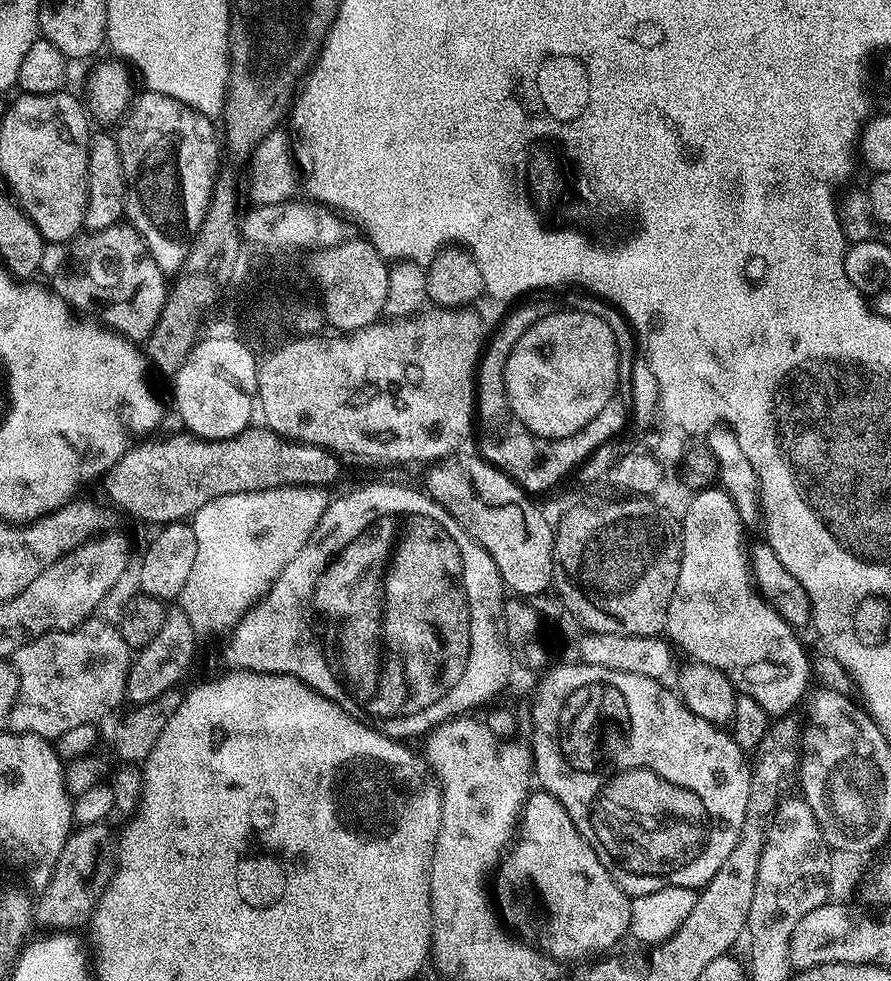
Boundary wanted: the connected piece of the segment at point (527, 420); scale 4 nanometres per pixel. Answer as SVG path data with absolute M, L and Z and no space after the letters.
M552 312L541 315L532 326L518 339L517 345L514 346L513 352L506 362L505 368L505 388L508 395L508 408L513 412L515 419L519 423L524 424L534 434L545 436L551 440L558 438L570 438L570 434L578 434L578 430L582 430L586 426L586 422L590 422L590 418L594 418L594 414L598 414L598 410L609 407L613 403L612 395L616 392L616 383L620 380L620 348L616 345L616 332L603 320L600 316L595 316L592 312Z

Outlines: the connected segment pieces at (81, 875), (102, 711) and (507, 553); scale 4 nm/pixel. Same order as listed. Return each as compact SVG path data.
M104 822L85 824L77 827L69 836L66 846L62 846L62 854L58 854L58 862L52 871L52 877L48 885L39 893L40 901L34 904L34 920L44 930L80 930L91 921L96 913L96 903L102 898L102 894L112 884L112 877L118 872L118 836L108 829Z
M89 618L68 632L48 632L42 638L22 646L11 656L16 667L20 692L16 695L16 705L8 719L8 728L14 732L29 732L44 740L56 741L66 730L77 726L96 724L103 716L108 716L121 703L125 703L128 667L132 665L133 649L122 638L115 623Z
M479 455L474 460L453 460L449 456L429 468L432 469L428 472L427 495L441 504L464 527L466 534L490 554L505 589L513 588L520 598L533 598L553 587L554 528L529 493Z

